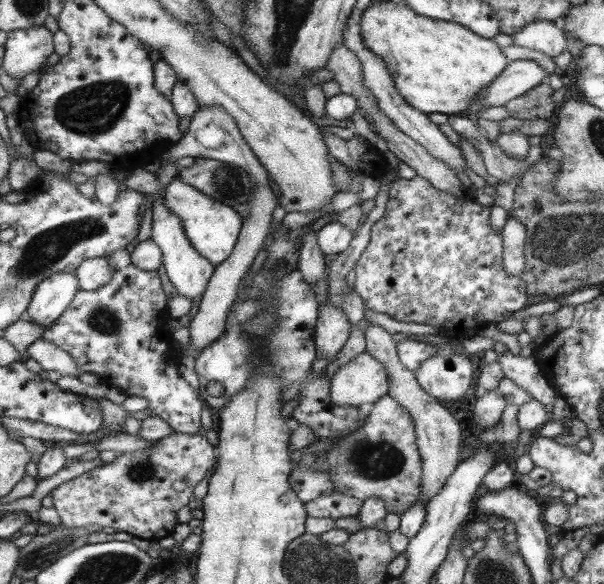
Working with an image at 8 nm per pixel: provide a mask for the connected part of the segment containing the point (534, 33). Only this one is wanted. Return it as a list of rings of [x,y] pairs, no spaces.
[[[536,20],[511,35],[514,45],[538,51],[552,59],[567,49],[567,36],[559,23]]]

